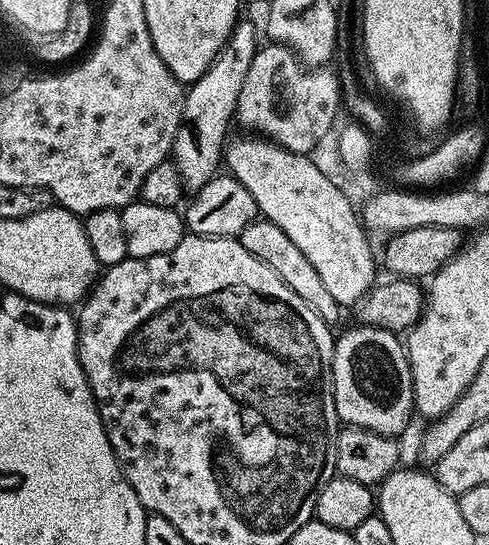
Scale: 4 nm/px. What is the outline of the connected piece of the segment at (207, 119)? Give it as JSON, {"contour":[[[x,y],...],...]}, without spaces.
{"contour":[[[245,18],[238,19],[233,33],[227,38],[213,65],[194,84],[188,85],[183,118],[179,134],[175,134],[171,159],[177,167],[178,178],[190,193],[198,192],[200,188],[207,186],[207,182],[211,182],[211,178],[218,175],[222,167],[223,153],[230,135],[229,123],[234,123],[239,90],[243,90],[247,70],[251,70],[251,60],[255,58],[258,47],[256,26]]]}

